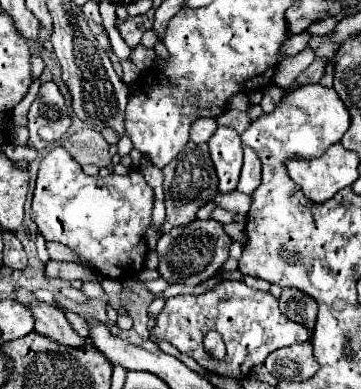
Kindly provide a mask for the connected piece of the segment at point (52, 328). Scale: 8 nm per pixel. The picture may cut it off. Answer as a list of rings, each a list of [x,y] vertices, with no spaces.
[[[17,289],[17,299],[23,303],[29,303],[33,307],[33,315],[35,315],[35,331],[49,337],[51,341],[65,345],[65,347],[83,347],[87,345],[87,341],[83,337],[79,337],[73,327],[69,325],[69,321],[65,319],[65,315],[49,305],[39,301],[31,291],[27,289]]]

